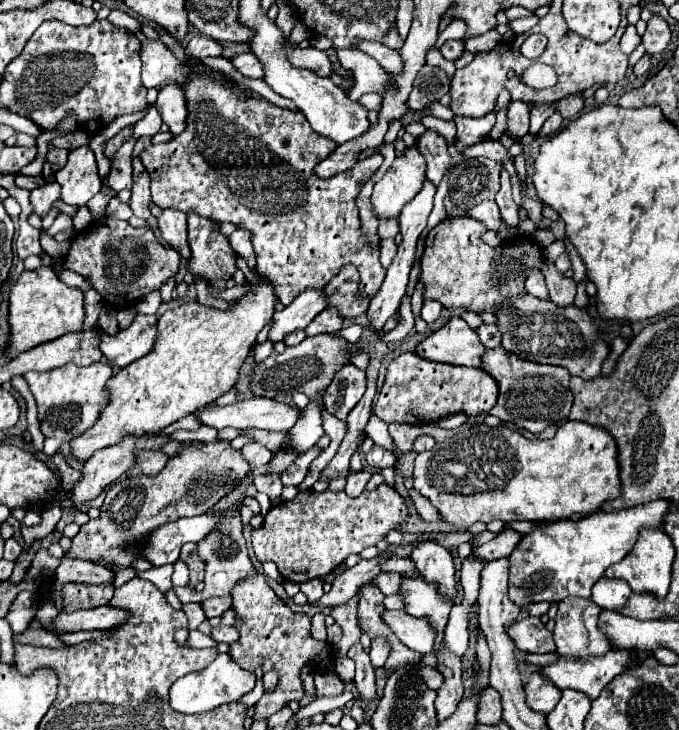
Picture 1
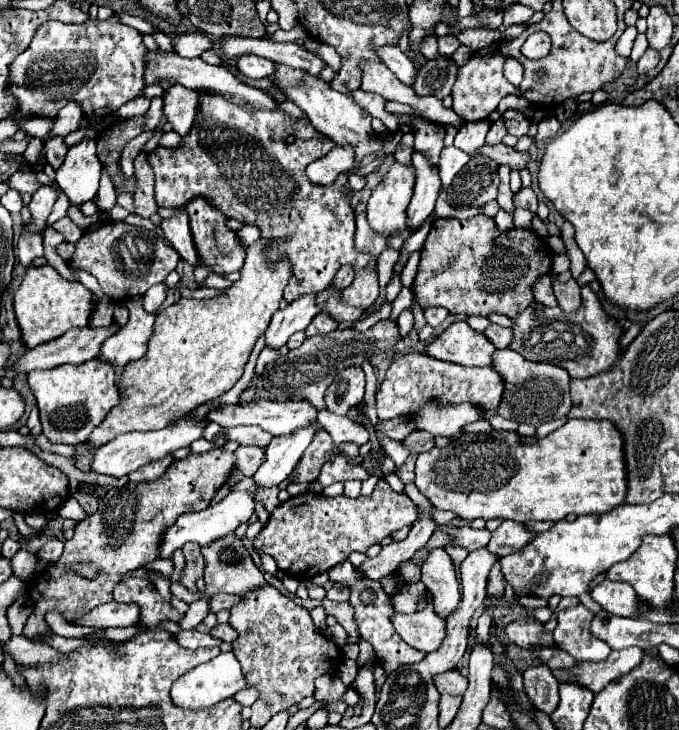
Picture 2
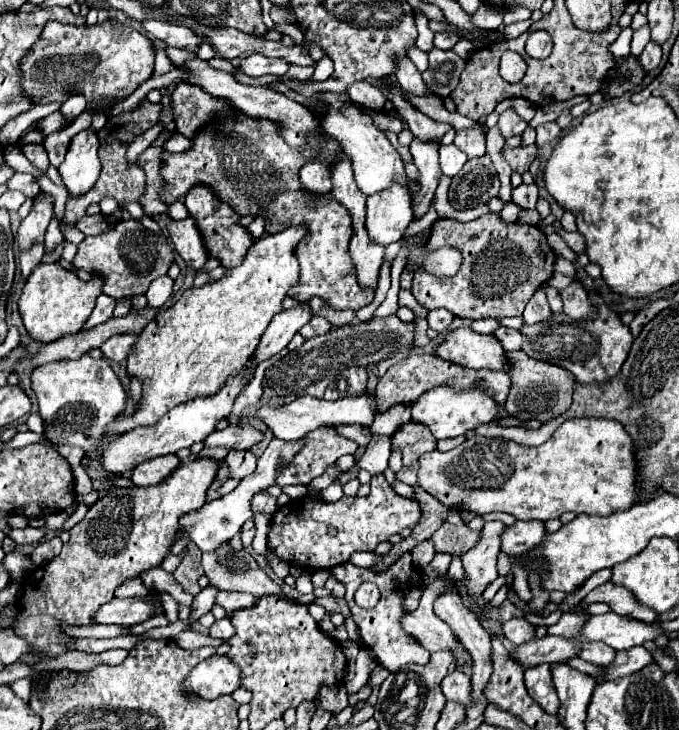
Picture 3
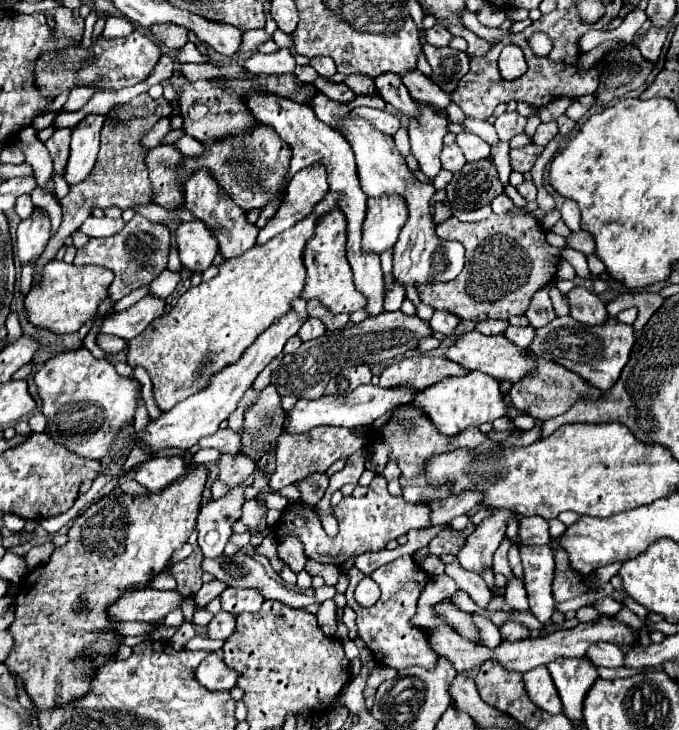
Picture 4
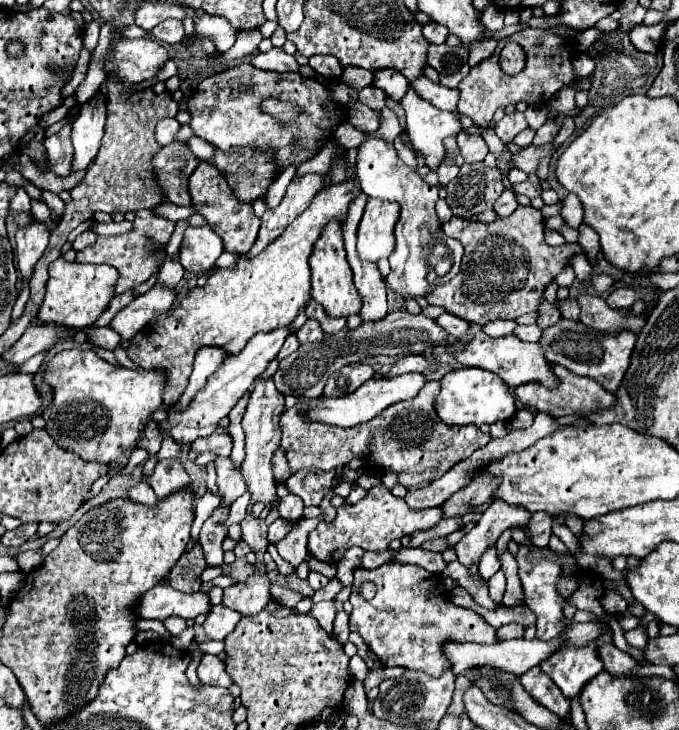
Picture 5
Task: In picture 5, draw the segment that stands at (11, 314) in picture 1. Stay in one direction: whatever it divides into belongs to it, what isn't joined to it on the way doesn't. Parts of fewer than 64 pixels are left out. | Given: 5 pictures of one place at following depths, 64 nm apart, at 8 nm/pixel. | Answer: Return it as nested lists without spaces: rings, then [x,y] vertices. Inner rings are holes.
[[[64,258],[54,260],[48,266],[48,282],[44,300],[38,308],[38,320],[48,324],[66,326],[72,330],[88,328],[96,322],[96,318],[108,308],[108,302],[112,296],[112,286],[116,284],[116,270],[110,266],[92,266],[92,264],[78,264],[78,262],[66,262]]]

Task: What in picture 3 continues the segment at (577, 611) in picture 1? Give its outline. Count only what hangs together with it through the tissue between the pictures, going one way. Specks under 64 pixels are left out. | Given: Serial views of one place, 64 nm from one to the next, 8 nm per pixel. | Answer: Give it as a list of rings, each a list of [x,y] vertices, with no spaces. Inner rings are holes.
[[[564,612],[562,618],[547,628],[548,634],[554,636],[564,636],[564,638],[576,638],[582,632],[582,626],[586,624],[586,616],[584,614],[576,614],[576,612]],[[584,642],[578,656],[582,660],[586,660],[586,662],[592,662],[592,664],[598,664],[598,666],[606,666],[608,662],[612,662],[616,652],[604,642]]]

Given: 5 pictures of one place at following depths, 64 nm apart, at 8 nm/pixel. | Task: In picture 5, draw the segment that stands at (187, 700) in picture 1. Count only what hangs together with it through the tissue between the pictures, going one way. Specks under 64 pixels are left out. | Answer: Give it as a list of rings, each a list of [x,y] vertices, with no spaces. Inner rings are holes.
[[[214,654],[202,656],[198,666],[198,678],[202,684],[208,684],[208,686],[222,686],[222,688],[232,686],[232,678],[224,670],[224,662]]]

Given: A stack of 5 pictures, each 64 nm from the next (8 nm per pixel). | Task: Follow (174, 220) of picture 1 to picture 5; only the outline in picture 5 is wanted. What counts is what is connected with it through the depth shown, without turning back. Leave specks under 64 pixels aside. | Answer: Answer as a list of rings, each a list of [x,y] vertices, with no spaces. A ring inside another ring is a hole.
[[[188,226],[182,238],[180,264],[192,274],[206,274],[222,252],[224,246],[210,226]]]

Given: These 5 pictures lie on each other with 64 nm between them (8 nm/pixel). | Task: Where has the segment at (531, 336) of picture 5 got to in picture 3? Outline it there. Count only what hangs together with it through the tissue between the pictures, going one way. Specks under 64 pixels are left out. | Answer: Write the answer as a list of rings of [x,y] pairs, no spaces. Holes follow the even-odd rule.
[[[498,326],[494,330],[494,336],[498,338],[498,342],[502,344],[504,350],[520,350],[522,342],[524,342],[524,336],[518,332],[518,330],[512,330],[512,328],[504,328],[504,326]]]

